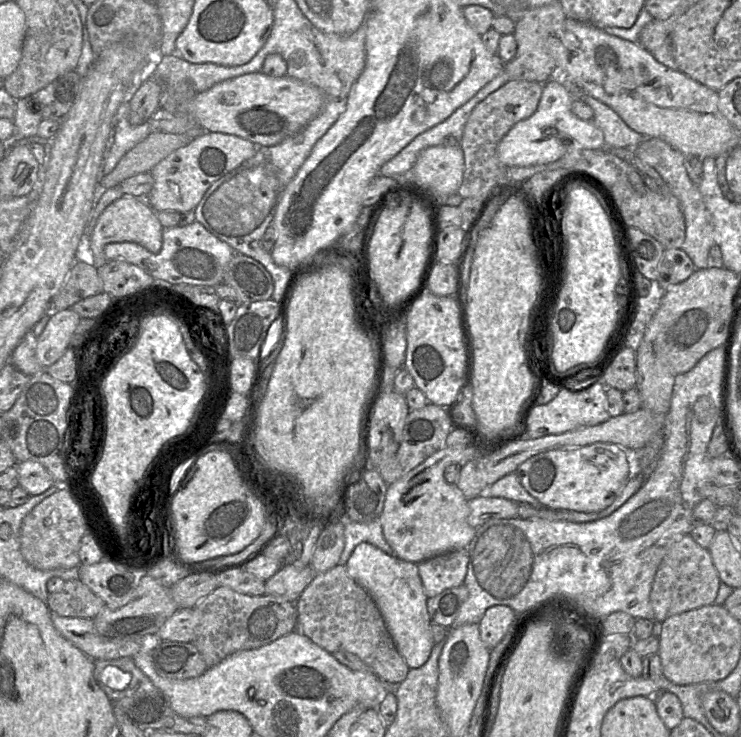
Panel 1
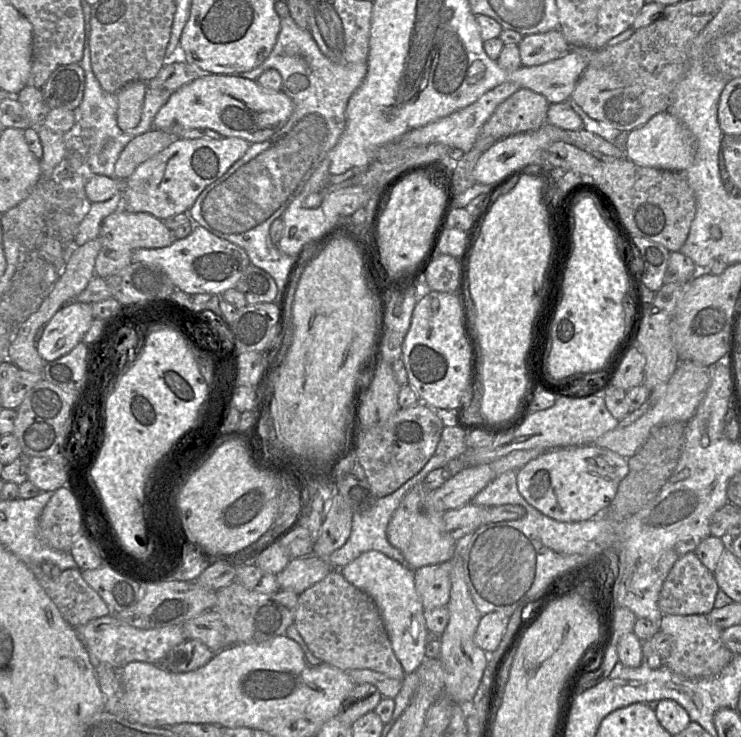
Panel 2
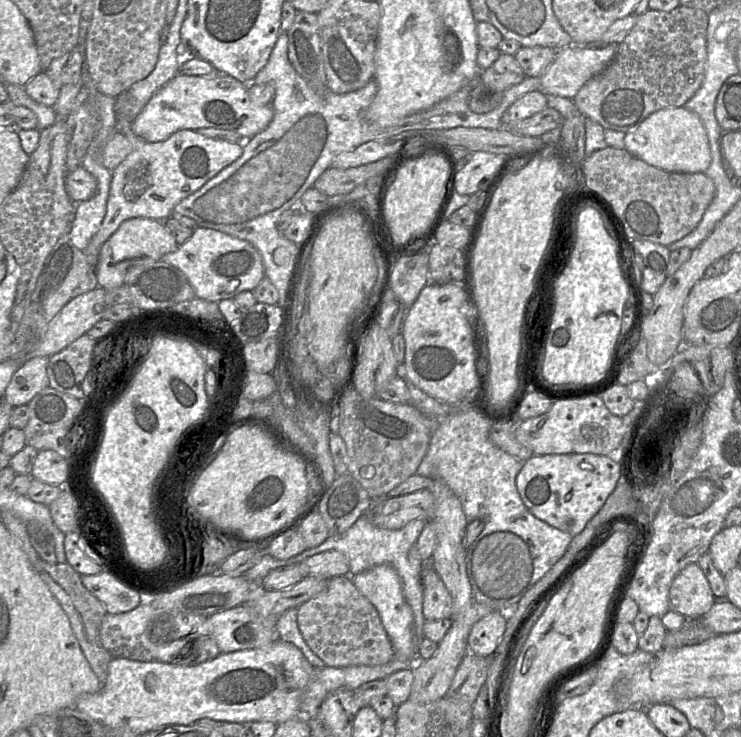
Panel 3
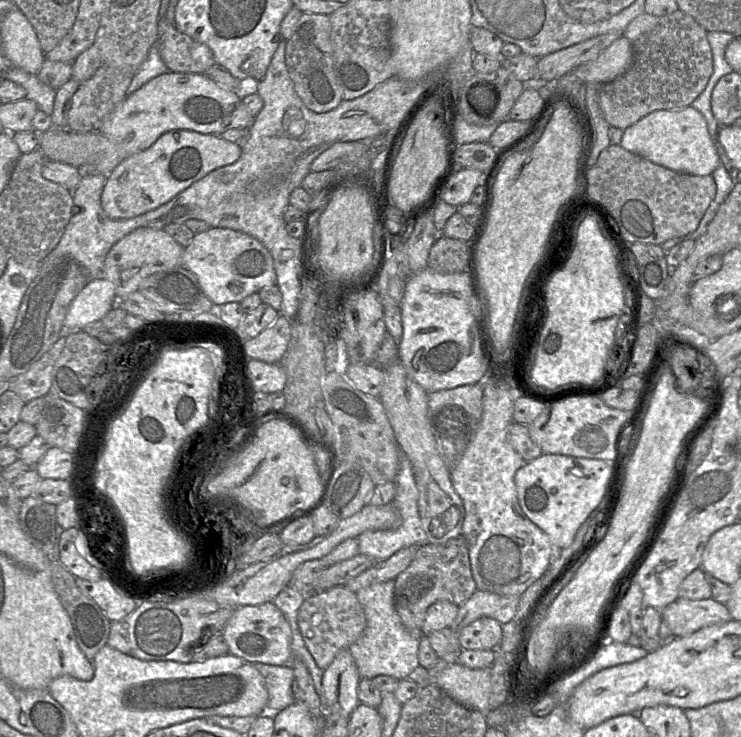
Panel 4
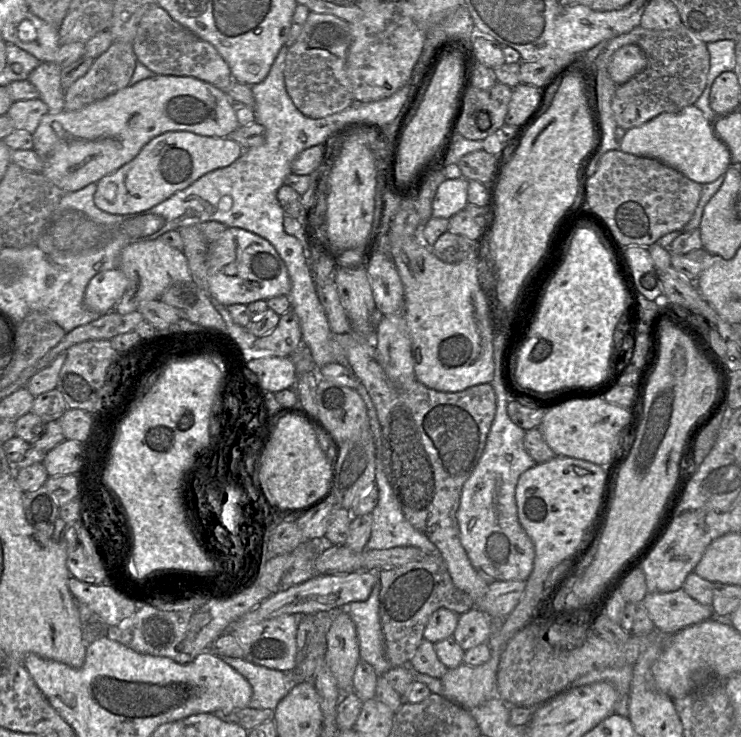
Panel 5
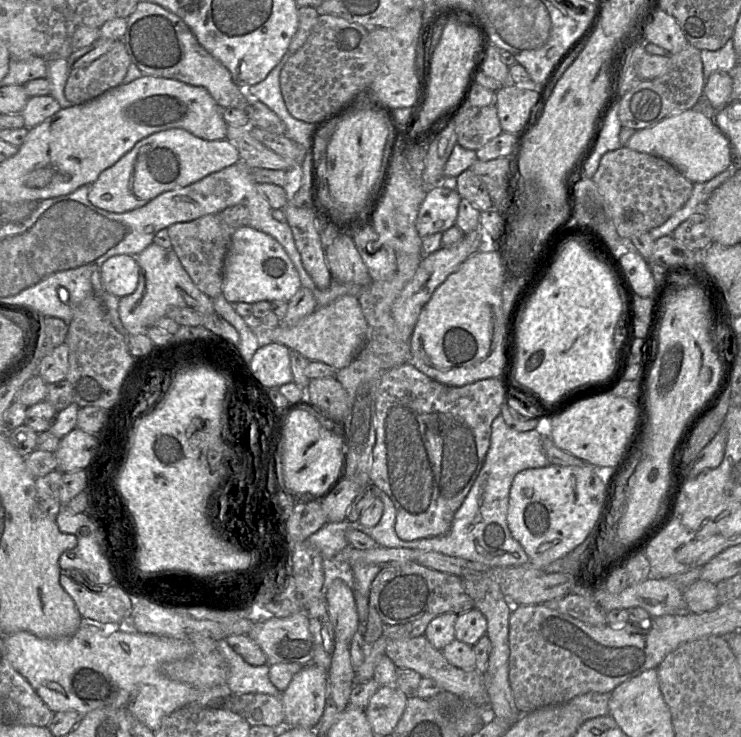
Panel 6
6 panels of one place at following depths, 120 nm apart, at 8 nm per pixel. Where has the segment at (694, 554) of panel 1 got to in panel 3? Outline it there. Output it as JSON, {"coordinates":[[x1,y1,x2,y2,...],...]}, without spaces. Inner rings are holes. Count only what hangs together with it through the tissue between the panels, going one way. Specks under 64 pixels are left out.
{"coordinates":[[690,563,674,578,669,591,669,606,687,619,701,618,715,603,715,596,702,569]]}

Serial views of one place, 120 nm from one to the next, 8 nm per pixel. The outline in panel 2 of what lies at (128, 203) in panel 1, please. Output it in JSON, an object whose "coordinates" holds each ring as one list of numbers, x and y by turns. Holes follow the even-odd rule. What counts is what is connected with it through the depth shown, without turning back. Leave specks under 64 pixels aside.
{"coordinates":[[118,209,104,219,100,228,99,239,101,249,96,258,94,272,95,275,103,279,130,265,135,250,164,248,175,240,172,232,162,220,148,213,131,213,124,209]]}

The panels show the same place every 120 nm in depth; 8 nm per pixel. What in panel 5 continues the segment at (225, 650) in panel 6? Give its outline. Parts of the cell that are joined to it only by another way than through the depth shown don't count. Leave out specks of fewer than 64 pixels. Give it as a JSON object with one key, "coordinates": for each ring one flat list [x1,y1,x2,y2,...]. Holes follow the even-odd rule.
{"coordinates":[[229,656,221,659,250,683,252,697,248,706,251,708,274,711,279,701,297,684,284,671,269,669,245,659]]}

